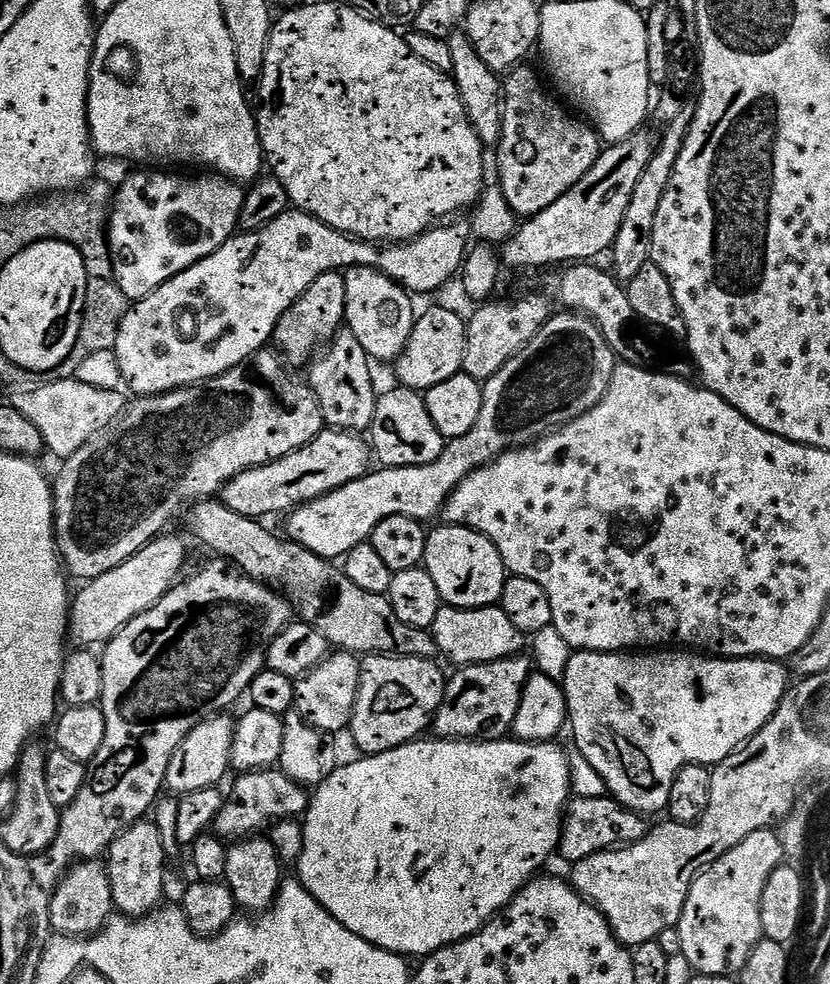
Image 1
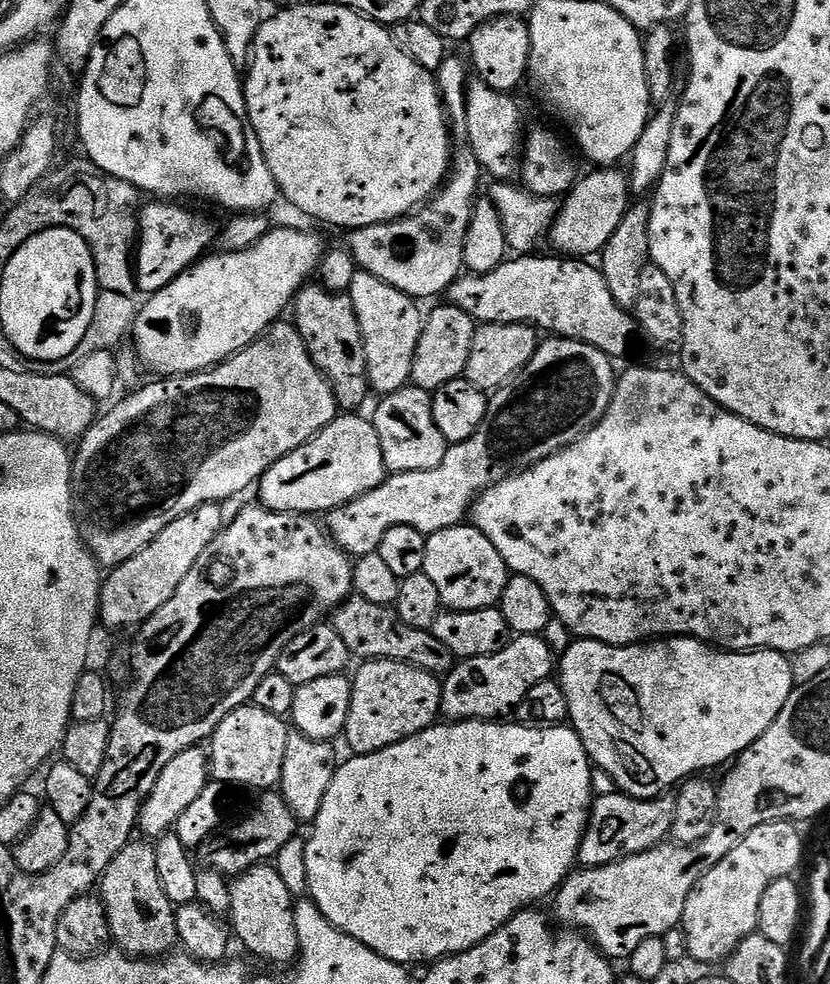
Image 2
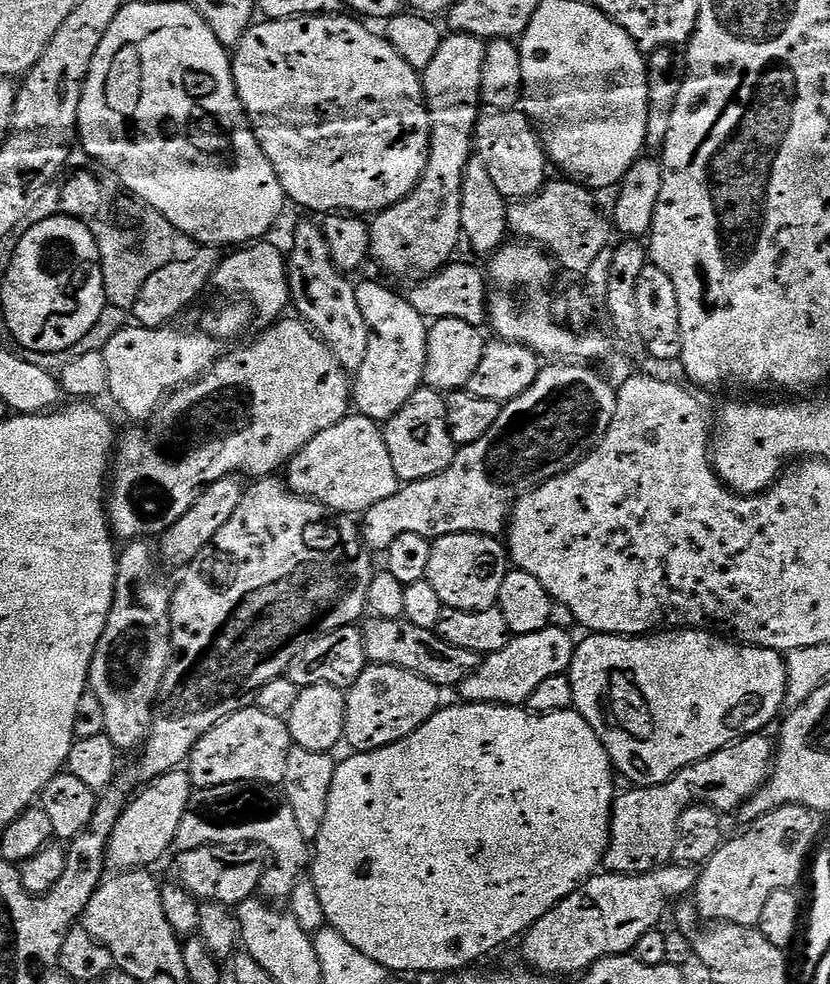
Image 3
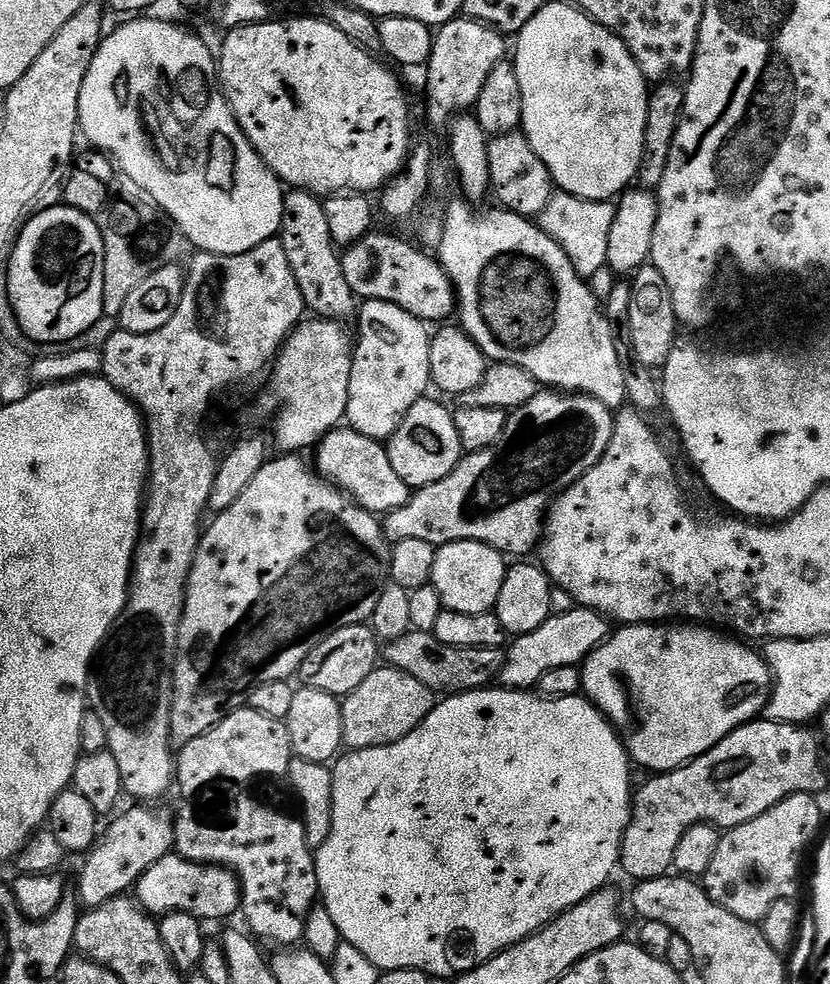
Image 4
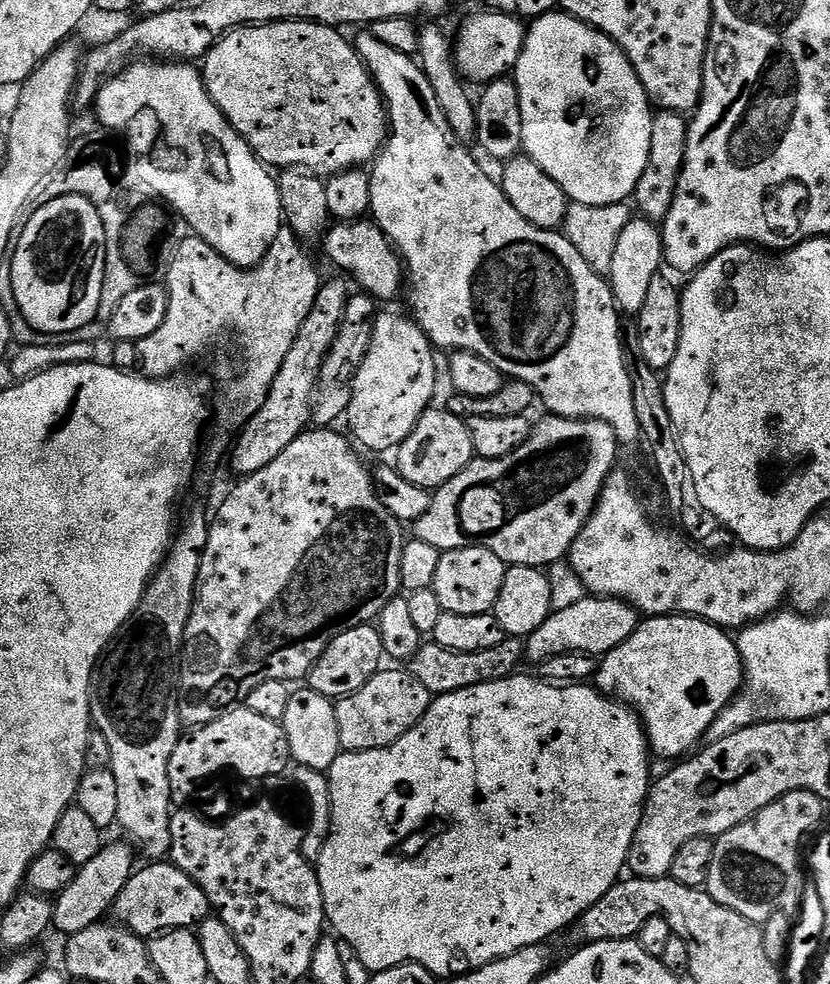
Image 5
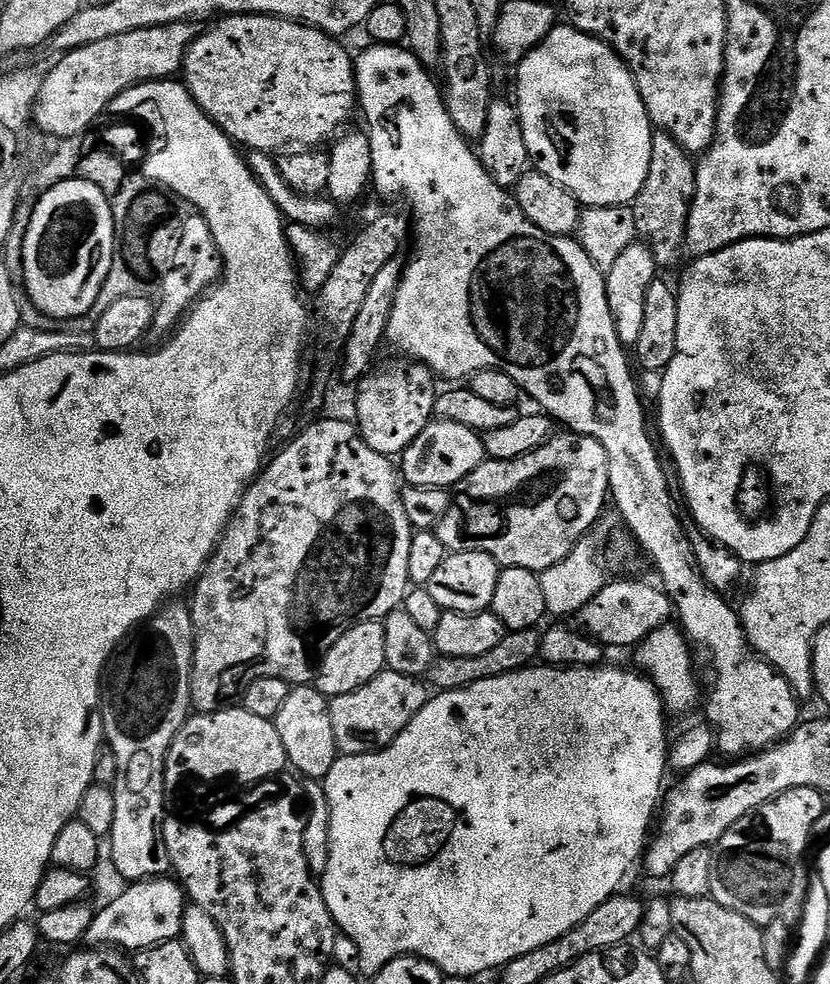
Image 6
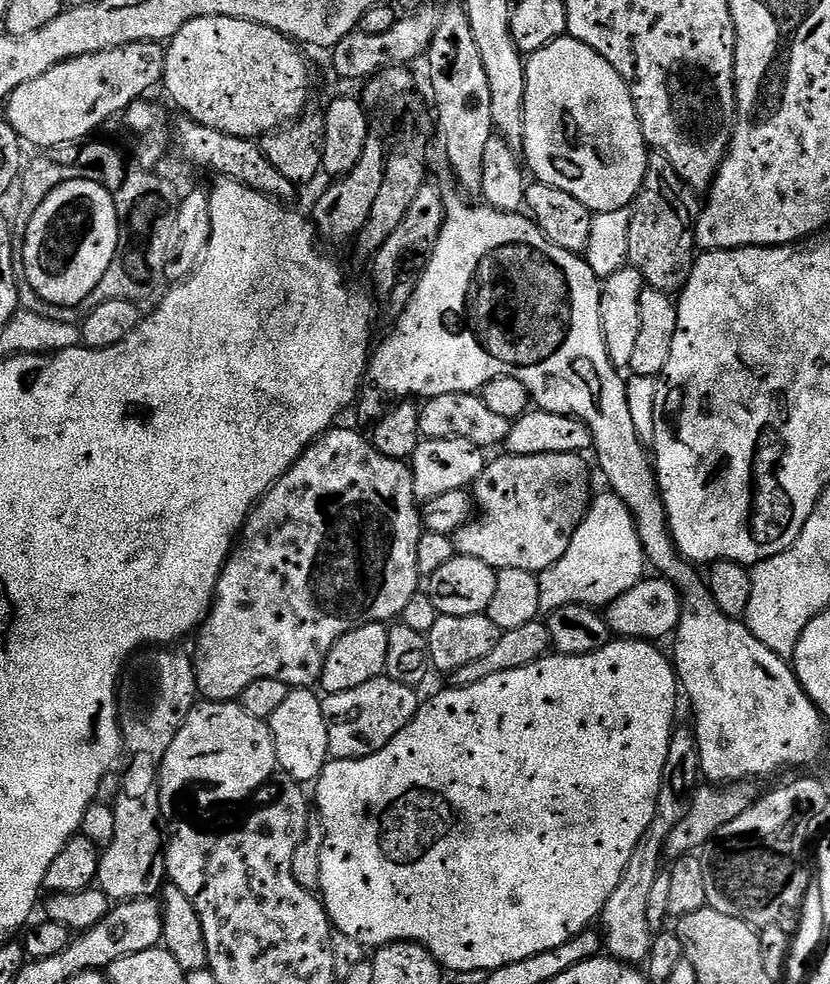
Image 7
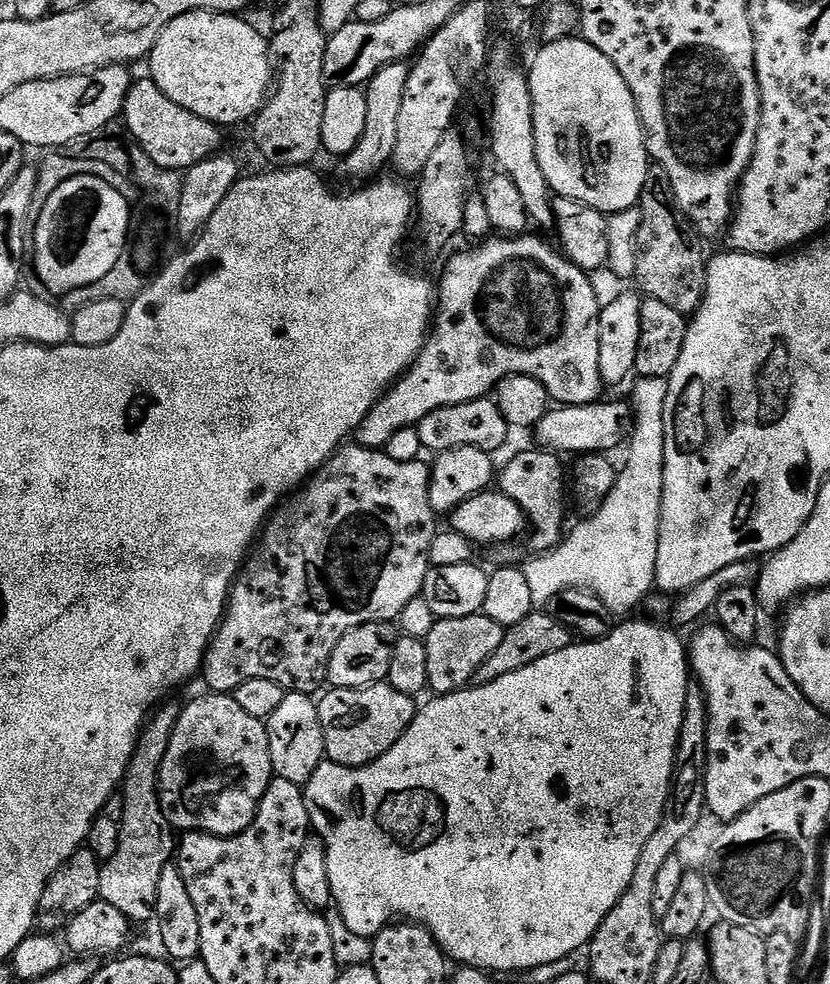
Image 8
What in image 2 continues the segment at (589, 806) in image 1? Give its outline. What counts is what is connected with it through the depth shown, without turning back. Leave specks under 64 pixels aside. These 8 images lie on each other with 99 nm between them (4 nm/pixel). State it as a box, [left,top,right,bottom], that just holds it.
[579,790,674,868]

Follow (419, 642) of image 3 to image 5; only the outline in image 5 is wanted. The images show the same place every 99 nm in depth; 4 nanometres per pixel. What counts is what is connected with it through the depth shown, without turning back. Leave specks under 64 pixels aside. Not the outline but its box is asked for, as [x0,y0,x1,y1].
[410,636,526,697]

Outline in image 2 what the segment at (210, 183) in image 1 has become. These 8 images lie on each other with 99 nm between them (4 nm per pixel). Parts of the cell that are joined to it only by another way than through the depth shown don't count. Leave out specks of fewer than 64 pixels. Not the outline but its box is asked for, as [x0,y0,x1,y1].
[134,202,218,294]

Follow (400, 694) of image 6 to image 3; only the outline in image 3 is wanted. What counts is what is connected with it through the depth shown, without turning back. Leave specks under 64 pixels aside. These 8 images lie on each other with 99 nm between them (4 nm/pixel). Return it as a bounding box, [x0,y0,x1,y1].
[343,663,442,753]

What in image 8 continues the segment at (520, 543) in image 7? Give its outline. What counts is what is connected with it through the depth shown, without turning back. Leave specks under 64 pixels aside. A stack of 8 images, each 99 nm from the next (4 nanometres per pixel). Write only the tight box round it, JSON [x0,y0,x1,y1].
[498,450,565,554]

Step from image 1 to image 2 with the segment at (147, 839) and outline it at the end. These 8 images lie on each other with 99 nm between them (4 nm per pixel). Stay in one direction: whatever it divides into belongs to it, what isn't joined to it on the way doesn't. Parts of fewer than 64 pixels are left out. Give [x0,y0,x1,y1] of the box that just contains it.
[98,842,177,958]

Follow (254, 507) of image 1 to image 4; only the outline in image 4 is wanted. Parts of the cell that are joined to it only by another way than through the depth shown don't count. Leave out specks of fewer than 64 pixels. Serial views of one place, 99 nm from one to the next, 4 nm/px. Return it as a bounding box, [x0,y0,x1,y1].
[314,426,413,514]

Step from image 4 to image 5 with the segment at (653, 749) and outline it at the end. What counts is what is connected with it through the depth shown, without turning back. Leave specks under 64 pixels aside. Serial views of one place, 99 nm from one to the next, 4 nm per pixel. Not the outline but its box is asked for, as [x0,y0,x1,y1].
[594,614,746,761]

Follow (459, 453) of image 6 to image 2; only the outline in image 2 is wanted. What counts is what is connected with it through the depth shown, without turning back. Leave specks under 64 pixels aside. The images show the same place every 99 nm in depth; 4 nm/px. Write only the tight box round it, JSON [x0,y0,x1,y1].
[374,386,449,473]

